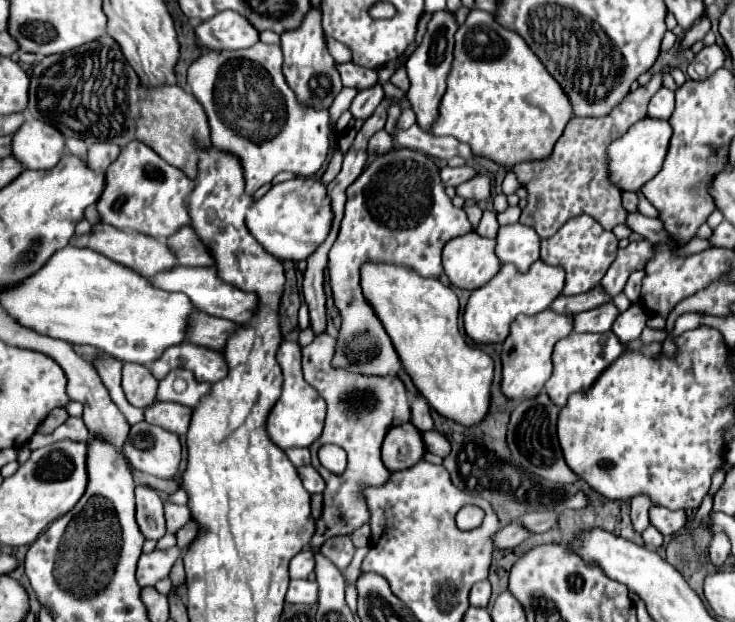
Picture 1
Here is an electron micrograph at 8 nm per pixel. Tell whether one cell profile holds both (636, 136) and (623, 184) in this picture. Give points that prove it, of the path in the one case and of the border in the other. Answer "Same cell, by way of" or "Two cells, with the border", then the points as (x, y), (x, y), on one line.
Same cell, by way of (633, 160)

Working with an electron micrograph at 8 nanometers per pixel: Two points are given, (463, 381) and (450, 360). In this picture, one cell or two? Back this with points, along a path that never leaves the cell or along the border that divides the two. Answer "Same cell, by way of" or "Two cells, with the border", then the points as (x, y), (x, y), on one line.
Same cell, by way of (464, 367)

